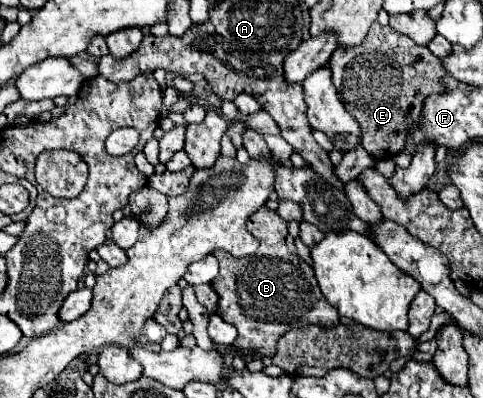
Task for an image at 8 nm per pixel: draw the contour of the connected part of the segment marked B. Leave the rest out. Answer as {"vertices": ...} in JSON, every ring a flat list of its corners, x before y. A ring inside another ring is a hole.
{"vertices":[[261,207,249,217,247,229,259,239,259,249,245,259,235,259,227,251,213,251,219,259,219,275,213,281,213,289,219,295,217,313,235,329,239,337,235,347,241,349,245,363,253,359,265,359,275,355,275,343,295,327,303,325,335,325,339,323,339,311,323,299,311,265,307,265,295,249,293,237,287,231,287,221,269,207]]}

